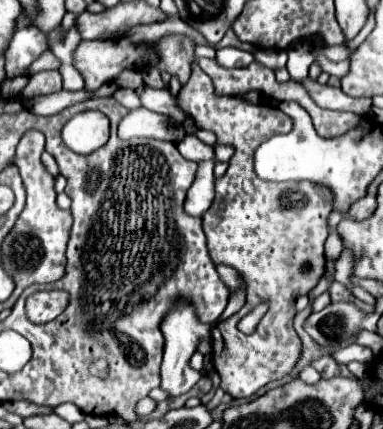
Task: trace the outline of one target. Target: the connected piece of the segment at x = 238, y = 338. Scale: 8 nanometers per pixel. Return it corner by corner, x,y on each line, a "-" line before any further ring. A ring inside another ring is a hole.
198,65
192,67
190,81
180,89
178,93
178,105
184,113
188,113
198,129
214,131
216,145
232,145
234,155
228,163
228,171
224,177
216,179
216,199
210,207
210,211
202,217
202,227
208,239
208,251
214,263
224,263
234,267
244,275
244,281
248,285
248,299
246,305
226,319
226,323
218,323
212,327
212,355
214,355
214,367
220,375
220,387
234,399
248,399
258,389
268,385
270,381
282,379
290,375
290,371
296,367
302,351
302,341
296,335
292,327
292,319
296,315
294,303
296,297
310,293
310,289
316,287
320,277
324,275
324,241
328,237
328,215
334,205
334,197
330,197
330,189
324,185
312,183
312,181
286,181
286,183
270,183
262,181
254,173
254,151
260,143
270,139
276,133
286,133
294,127
290,117
282,113
274,105
266,103
250,103
242,97
216,97
212,91
212,81
202,73
-
268,299
270,309
258,323
256,331
252,335
242,335
236,329
236,323
240,317
244,317
254,305

